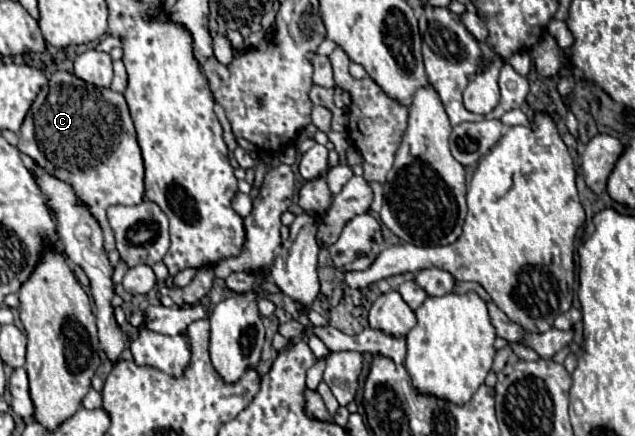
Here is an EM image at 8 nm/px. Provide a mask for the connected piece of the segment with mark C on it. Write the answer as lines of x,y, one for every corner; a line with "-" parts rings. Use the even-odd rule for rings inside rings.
56,71
36,95
18,139
22,153
30,155
46,173
68,183
90,207
104,231
104,249
110,259
110,251
116,247
106,209
110,205
138,205
144,199
144,163
124,95
94,87
74,73

